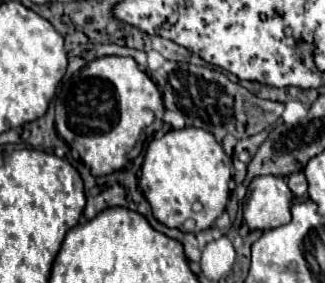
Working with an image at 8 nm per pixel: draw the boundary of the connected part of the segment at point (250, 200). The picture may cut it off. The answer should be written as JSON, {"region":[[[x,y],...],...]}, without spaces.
{"region":[[[262,175],[252,179],[244,201],[244,221],[250,229],[274,229],[290,219],[292,191],[284,177]]]}

